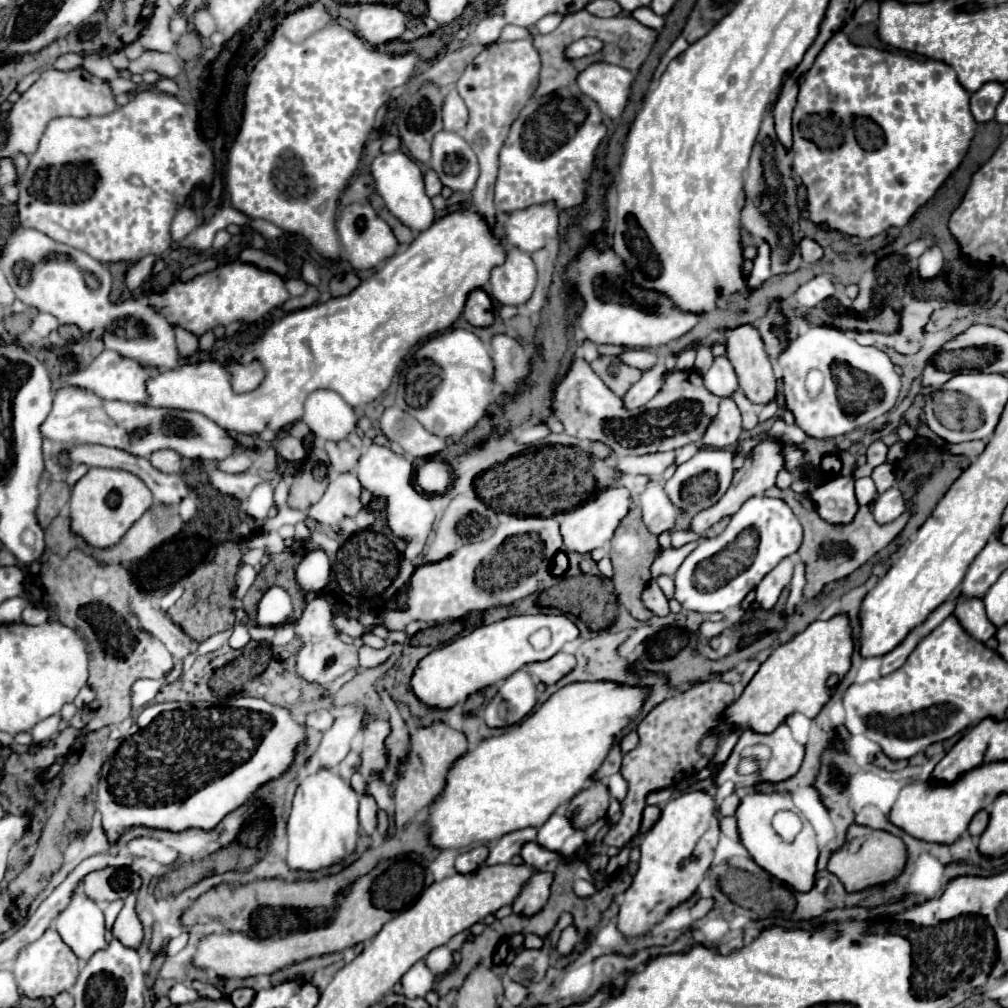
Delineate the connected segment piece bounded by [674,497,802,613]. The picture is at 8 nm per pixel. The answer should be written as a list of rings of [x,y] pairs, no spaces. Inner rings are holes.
[[[750,497],[732,521],[714,539],[702,541],[680,565],[674,575],[676,599],[684,609],[698,613],[716,613],[738,607],[740,601],[756,589],[762,577],[784,557],[796,553],[802,543],[802,527],[792,509],[782,499]]]

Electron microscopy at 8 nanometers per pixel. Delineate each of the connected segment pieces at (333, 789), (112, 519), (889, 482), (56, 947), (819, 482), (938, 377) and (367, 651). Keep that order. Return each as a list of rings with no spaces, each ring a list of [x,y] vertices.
[[[320,769],[306,777],[294,797],[294,807],[288,817],[288,867],[292,871],[320,871],[342,863],[356,851],[358,841],[358,795],[336,773]]]
[[[92,467],[82,479],[76,481],[76,487],[72,487],[70,531],[80,535],[94,549],[110,549],[126,535],[126,531],[142,517],[142,513],[150,505],[152,505],[152,493],[144,485],[144,481],[138,479],[136,475],[122,469]]]
[[[888,463],[878,465],[878,467],[872,471],[872,479],[874,479],[874,483],[876,483],[876,487],[878,487],[878,491],[880,491],[880,493],[888,491],[888,489],[894,485],[892,465],[888,465]]]
[[[48,929],[38,941],[24,947],[14,965],[14,975],[16,975],[18,987],[30,999],[56,997],[62,991],[70,991],[76,983],[78,973],[80,973],[78,957],[72,953],[72,949],[60,939],[60,935],[54,929]]]
[[[820,471],[812,475],[816,479],[816,487],[810,493],[818,515],[828,523],[850,523],[858,511],[858,503],[854,497],[854,479],[846,477],[826,477]]]
[[[930,363],[924,369],[924,387],[938,387],[942,383],[946,383],[954,373],[946,373],[942,369],[938,369],[934,363]]]
[[[390,645],[386,649],[382,649],[382,651],[376,651],[376,649],[370,649],[370,647],[362,647],[360,649],[360,667],[374,667],[374,665],[386,661],[390,657],[390,653],[392,653]]]

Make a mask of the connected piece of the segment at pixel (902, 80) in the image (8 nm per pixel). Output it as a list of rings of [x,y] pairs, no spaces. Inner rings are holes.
[[[840,31],[840,33],[836,33],[836,35],[834,35],[834,37],[832,37],[832,39],[830,39],[830,41],[828,41],[828,43],[826,43],[826,45],[824,45],[824,49],[822,49],[822,51],[820,51],[820,55],[818,55],[818,57],[816,57],[816,61],[814,61],[814,65],[812,65],[812,67],[810,67],[810,71],[808,71],[808,73],[806,73],[806,77],[804,77],[804,81],[802,81],[802,85],[800,85],[800,93],[820,93],[820,95],[798,95],[798,103],[796,103],[796,107],[794,107],[794,117],[792,117],[792,121],[794,121],[794,119],[800,119],[800,123],[794,123],[794,145],[792,145],[792,157],[794,157],[794,169],[796,169],[796,173],[798,173],[798,175],[800,175],[800,179],[802,179],[802,183],[804,183],[804,185],[806,185],[806,189],[808,189],[808,211],[810,211],[810,221],[814,221],[814,223],[826,223],[826,225],[828,225],[828,227],[830,227],[830,229],[836,229],[836,231],[840,231],[840,233],[846,233],[846,235],[854,235],[854,237],[858,237],[858,239],[870,239],[870,237],[874,237],[874,235],[878,235],[878,233],[882,233],[882,231],[884,231],[884,229],[888,229],[888,227],[904,227],[904,225],[906,225],[906,223],[908,223],[908,221],[910,221],[910,217],[912,217],[912,215],[914,215],[914,213],[916,213],[916,211],[918,211],[918,209],[920,209],[920,207],[922,207],[922,205],[924,205],[924,203],[926,203],[926,201],[928,201],[928,199],[930,199],[930,197],[932,197],[932,195],[934,195],[934,193],[936,193],[936,191],[938,191],[938,187],[940,187],[940,185],[942,185],[942,183],[944,183],[944,181],[946,181],[946,179],[948,179],[948,175],[950,175],[950,173],[952,173],[952,171],[954,171],[954,169],[956,169],[956,167],[958,167],[958,165],[960,165],[960,161],[962,161],[962,159],[964,159],[964,155],[966,155],[966,151],[968,151],[968,145],[970,145],[970,143],[968,143],[968,141],[972,141],[972,137],[974,137],[974,129],[976,129],[976,123],[974,123],[974,119],[972,119],[972,113],[970,113],[970,107],[968,107],[968,101],[970,101],[970,99],[968,99],[968,93],[966,93],[966,91],[964,91],[964,87],[962,87],[962,85],[960,85],[960,83],[958,83],[958,79],[956,79],[956,73],[954,73],[954,69],[952,69],[952,67],[950,67],[950,65],[946,65],[946,63],[942,63],[942,61],[932,61],[932,59],[930,59],[930,61],[924,61],[924,63],[922,63],[922,61],[916,61],[916,59],[912,59],[912,57],[908,57],[908,55],[902,55],[902,53],[890,53],[890,51],[878,51],[878,49],[874,49],[874,47],[858,47],[858,45],[852,45],[852,43],[850,43],[850,41],[848,41],[848,37],[846,37],[846,35],[844,35],[844,33],[842,33],[842,31]],[[814,101],[818,101],[818,103],[820,103],[820,111],[818,111],[818,113],[812,113],[812,103],[814,103]],[[800,105],[806,105],[806,113],[808,113],[808,115],[802,115],[802,117],[796,117],[796,109],[798,109],[798,111],[800,111]],[[856,117],[870,117],[870,119],[872,119],[872,121],[874,121],[874,123],[878,123],[878,125],[880,125],[880,129],[882,129],[882,131],[884,131],[884,145],[882,145],[882,147],[880,147],[880,149],[874,149],[874,151],[864,151],[864,149],[862,149],[862,147],[860,147],[860,145],[858,145],[858,141],[856,141],[856,135],[854,135],[854,131],[852,131],[852,121],[854,121],[854,119],[856,119]]]

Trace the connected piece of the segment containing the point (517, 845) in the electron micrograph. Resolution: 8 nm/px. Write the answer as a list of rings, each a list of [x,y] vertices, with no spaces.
[[[528,827],[528,829],[520,829],[520,831],[512,831],[504,837],[500,837],[498,841],[494,841],[490,845],[490,855],[486,859],[486,865],[498,865],[498,863],[510,863],[514,855],[520,853],[522,845],[526,845],[528,841],[536,839],[536,829]]]

